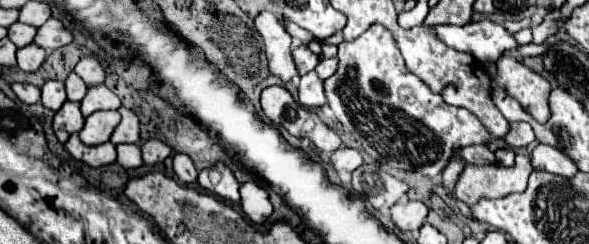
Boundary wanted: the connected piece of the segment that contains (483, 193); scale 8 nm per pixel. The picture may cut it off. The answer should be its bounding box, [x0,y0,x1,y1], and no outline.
[449,154,531,206]

